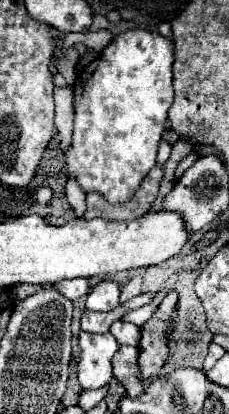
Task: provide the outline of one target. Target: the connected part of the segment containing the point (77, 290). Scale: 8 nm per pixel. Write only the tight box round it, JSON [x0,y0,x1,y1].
[54,278,92,300]

